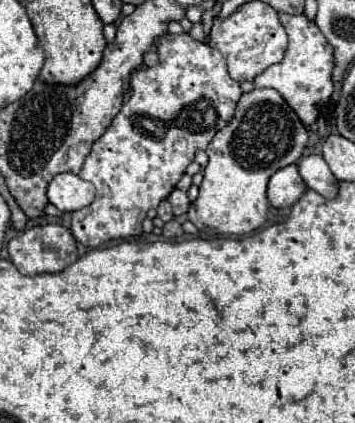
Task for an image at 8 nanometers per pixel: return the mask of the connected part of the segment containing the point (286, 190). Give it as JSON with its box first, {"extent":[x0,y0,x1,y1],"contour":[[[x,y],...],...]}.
{"extent":[268,165,306,209],"contour":[[[288,165],[276,171],[268,183],[268,199],[270,199],[270,205],[276,209],[296,203],[304,191],[306,191],[306,185],[296,165]]]}

